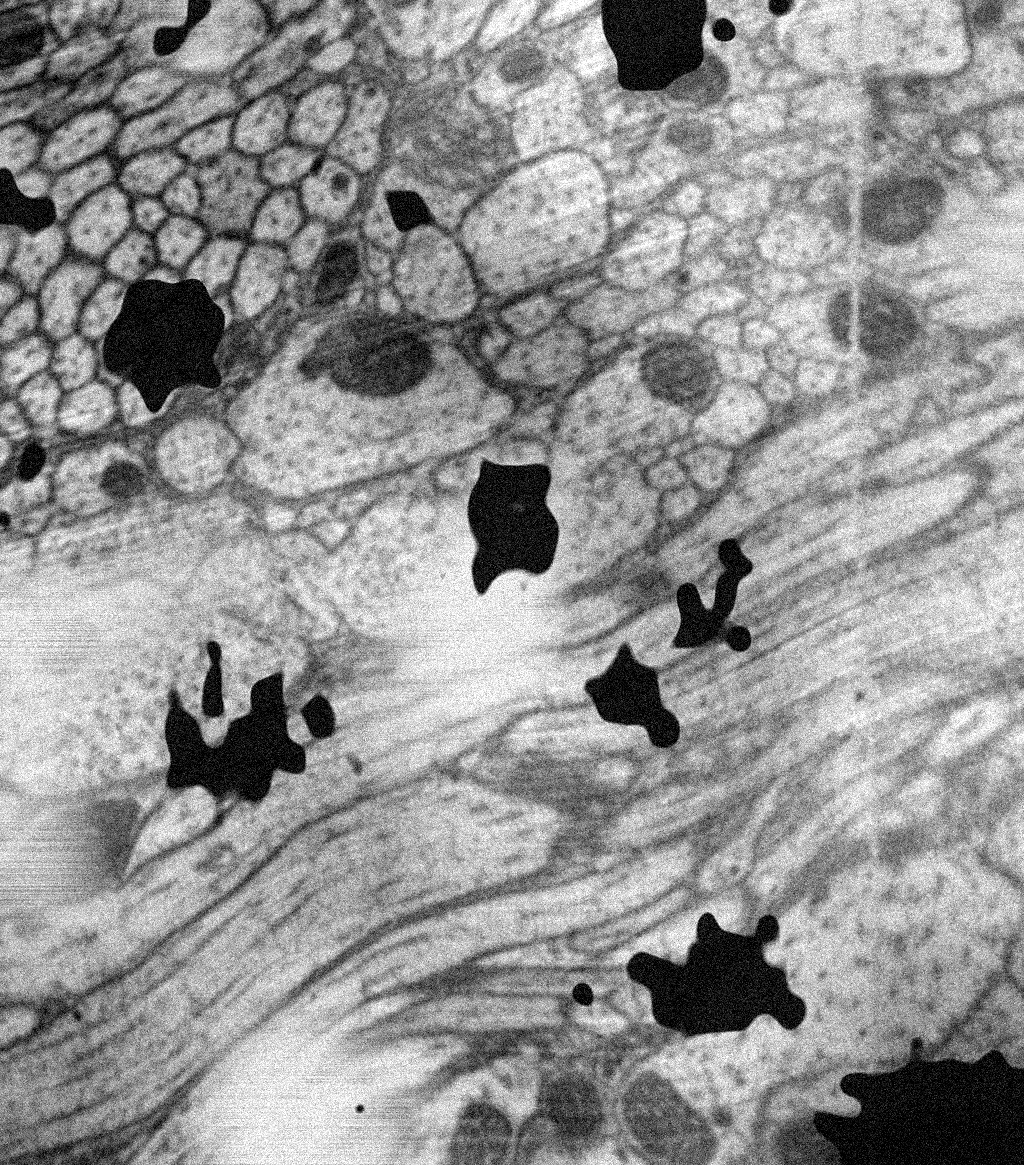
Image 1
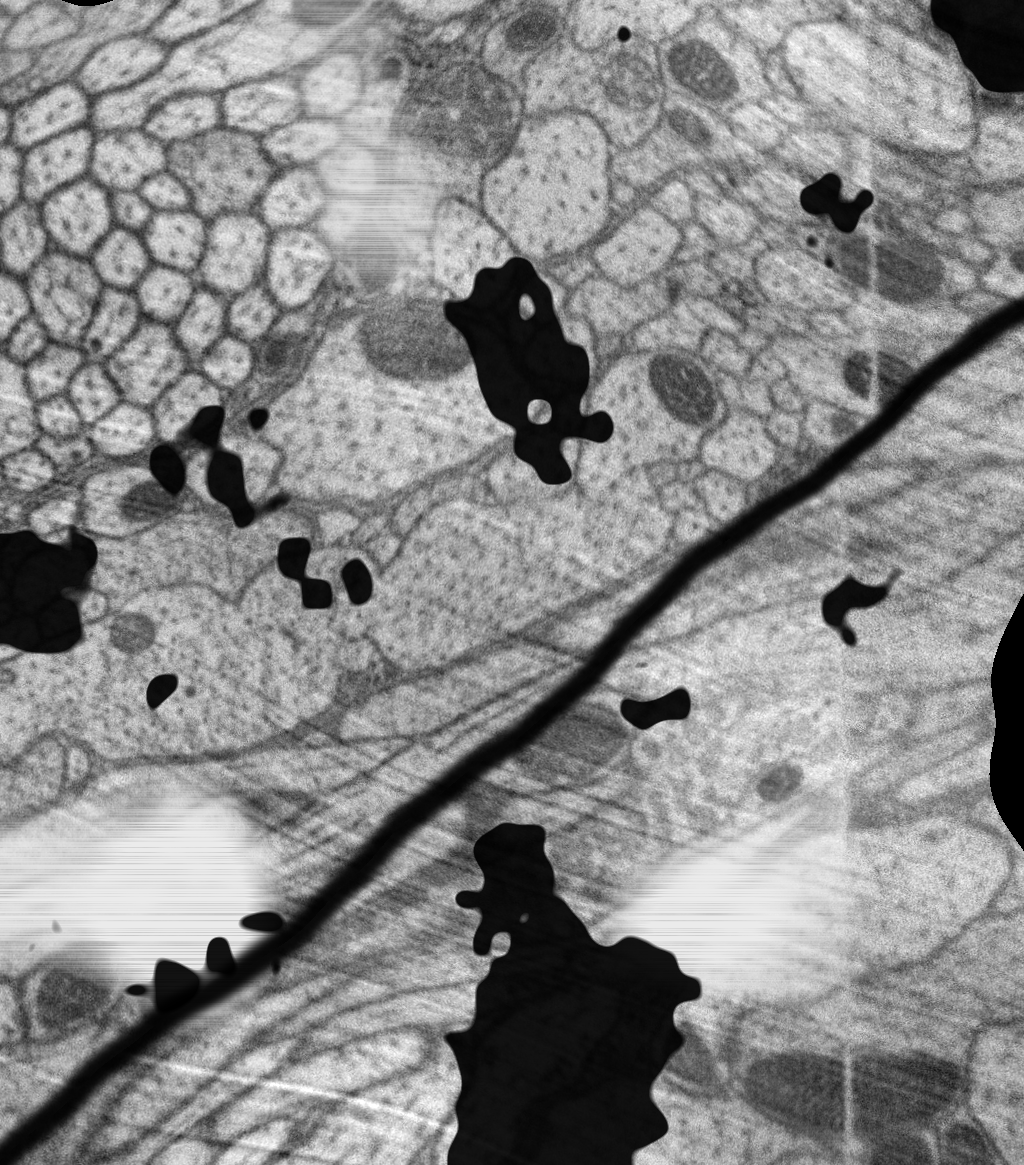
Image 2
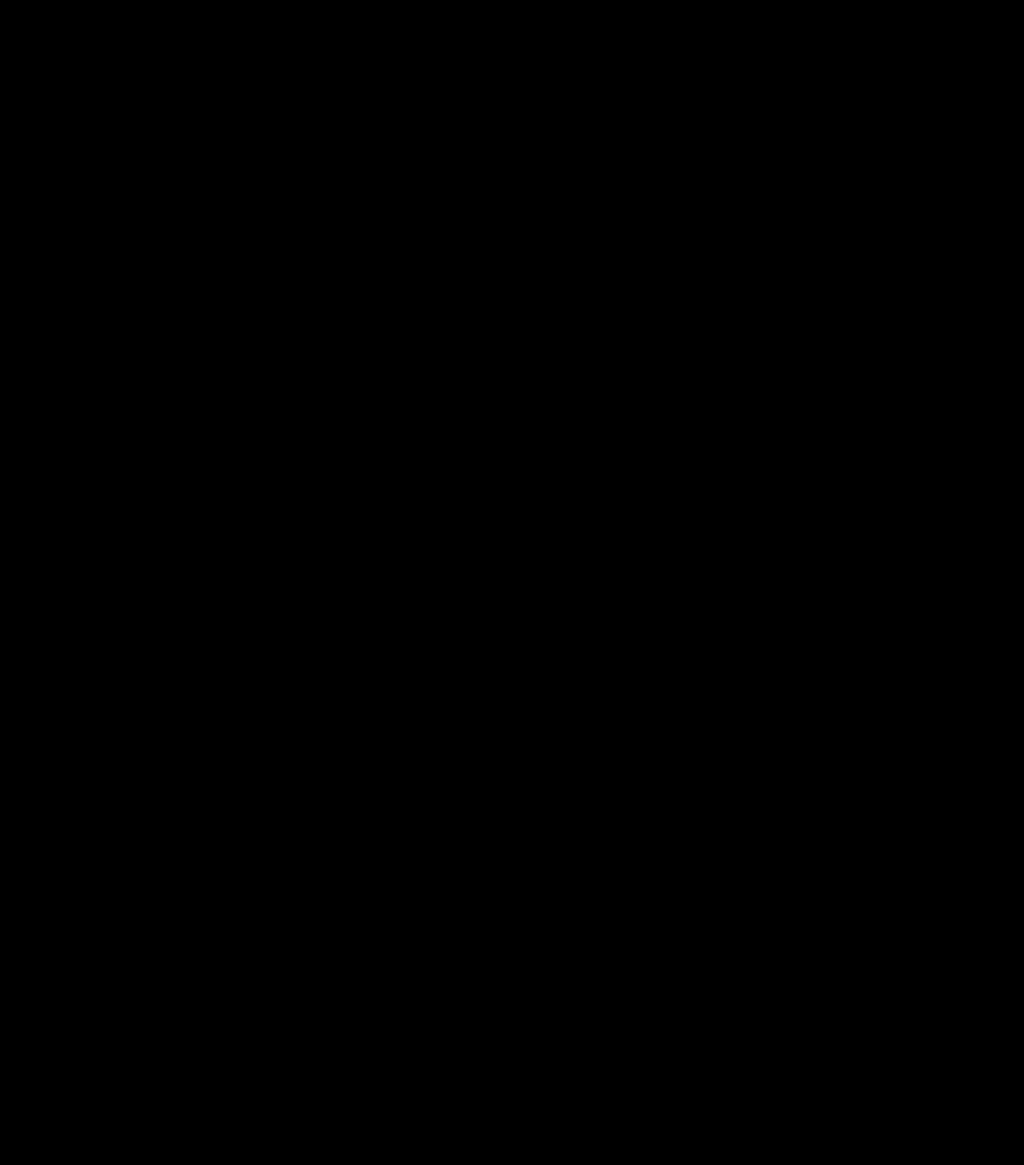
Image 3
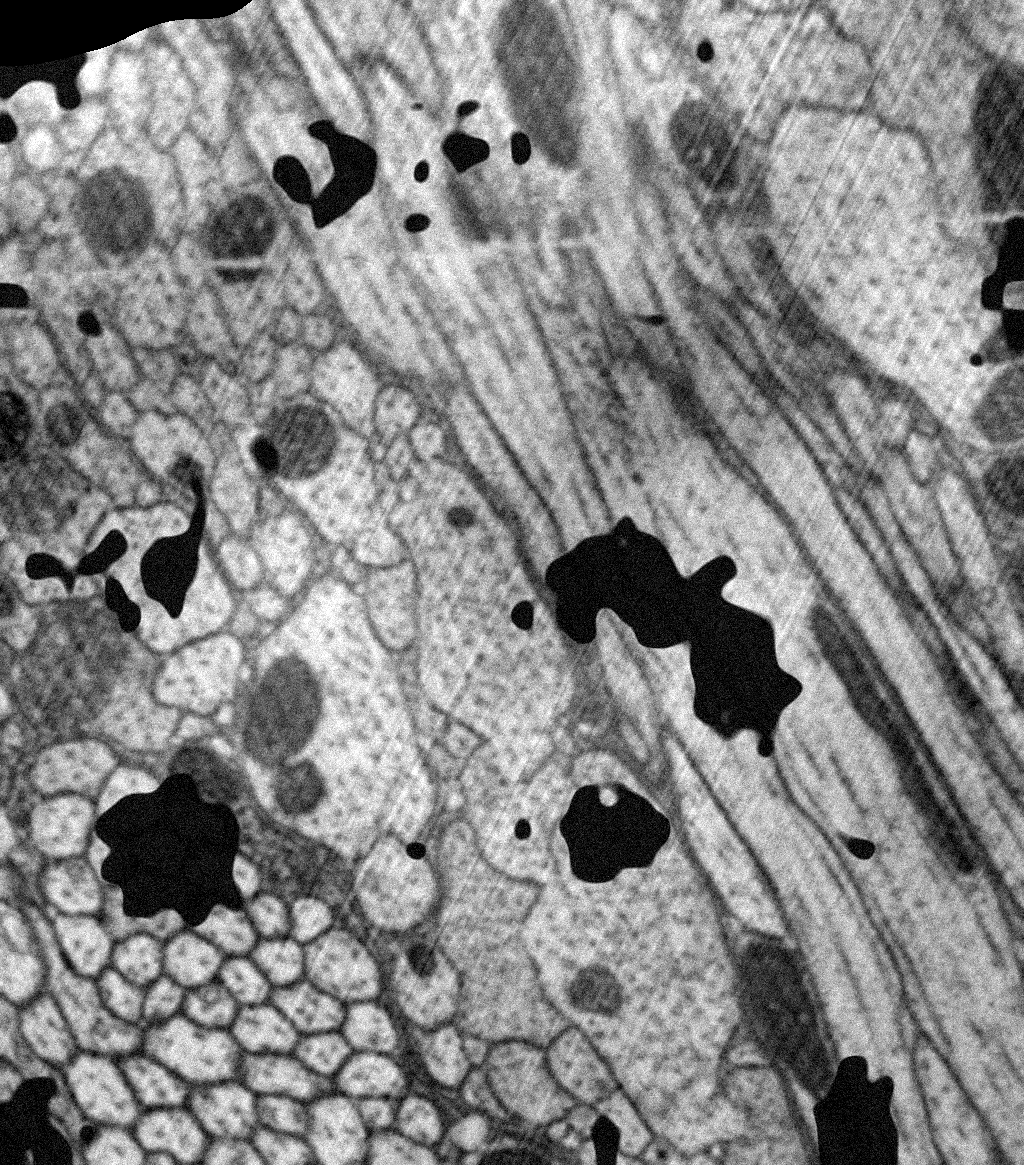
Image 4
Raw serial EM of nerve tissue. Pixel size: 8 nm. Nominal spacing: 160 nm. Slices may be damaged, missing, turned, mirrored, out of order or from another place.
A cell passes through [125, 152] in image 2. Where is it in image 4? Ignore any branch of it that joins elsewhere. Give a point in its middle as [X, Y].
[120, 996]

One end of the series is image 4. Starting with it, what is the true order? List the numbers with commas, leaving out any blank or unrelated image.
4, 1, 2

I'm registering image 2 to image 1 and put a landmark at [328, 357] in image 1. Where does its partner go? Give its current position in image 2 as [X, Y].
[386, 348]

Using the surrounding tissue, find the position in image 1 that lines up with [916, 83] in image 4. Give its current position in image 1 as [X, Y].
[1016, 1057]

